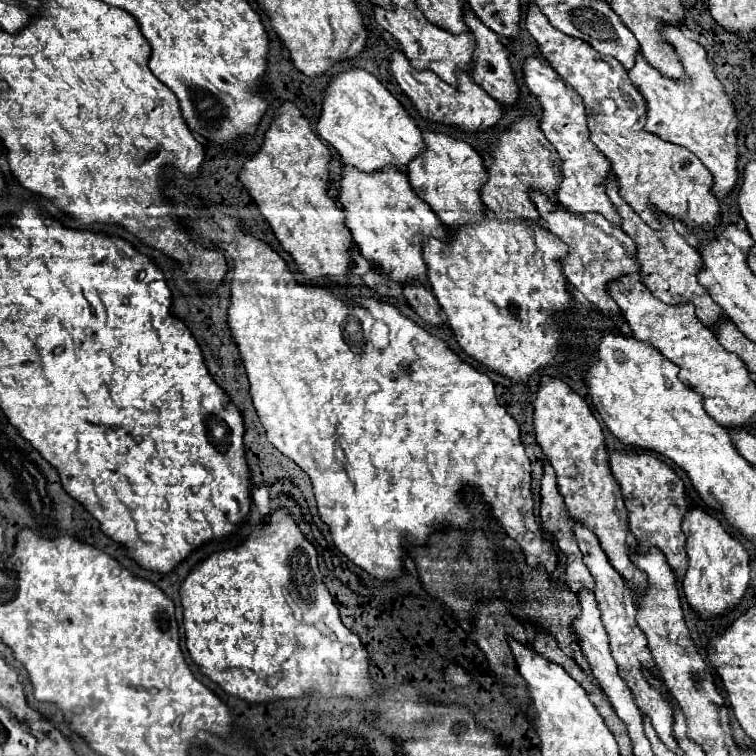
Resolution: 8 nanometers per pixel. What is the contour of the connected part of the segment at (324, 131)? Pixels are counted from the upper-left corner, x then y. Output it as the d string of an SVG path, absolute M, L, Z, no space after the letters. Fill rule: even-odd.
M360 67L346 69L330 79L322 93L322 113L316 129L340 153L344 163L366 173L390 163L404 171L412 157L424 149L422 133L410 113L372 73Z

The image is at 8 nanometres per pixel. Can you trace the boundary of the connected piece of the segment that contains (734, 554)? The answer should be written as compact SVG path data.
M698 505L686 511L682 531L686 535L688 553L688 571L682 585L690 607L696 609L702 617L728 613L738 605L748 587L750 579L748 551L744 549L740 539L732 537L716 517L708 515L708 511L704 511L704 507Z

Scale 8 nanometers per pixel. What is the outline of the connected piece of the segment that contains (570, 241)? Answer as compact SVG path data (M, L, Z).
M536 189L530 191L530 199L536 205L536 209L540 213L540 219L546 223L546 227L554 235L558 235L572 249L570 257L568 257L568 265L564 269L568 281L596 309L600 309L604 315L608 315L608 313L620 315L618 305L606 293L606 283L612 281L612 279L618 279L622 275L636 273L640 269L640 265L636 261L636 245L634 245L634 241L622 229L614 227L604 215L598 215L598 213L586 213L586 215L572 213L572 211L564 209L558 201L552 201L544 193L538 193Z

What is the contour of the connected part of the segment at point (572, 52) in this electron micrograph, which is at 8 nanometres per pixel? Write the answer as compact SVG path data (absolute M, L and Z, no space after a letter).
M530 3L526 15L526 29L536 39L540 53L552 69L568 83L584 101L590 141L604 153L616 175L622 199L654 229L658 221L652 207L672 215L688 225L712 227L718 223L718 199L712 193L712 175L698 161L698 157L670 141L656 137L644 129L646 101L634 83L628 79L626 69L614 57L606 57L592 49L592 45L556 31L544 13Z

